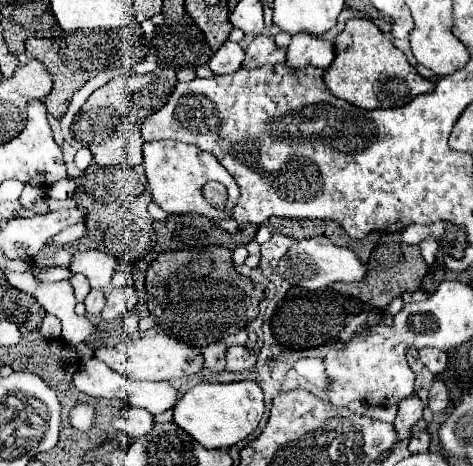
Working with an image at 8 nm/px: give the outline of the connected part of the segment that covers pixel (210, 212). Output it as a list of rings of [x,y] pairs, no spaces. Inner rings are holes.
[[[159,140],[159,142],[145,142],[143,144],[143,168],[147,176],[147,186],[151,192],[151,198],[155,204],[159,204],[167,214],[205,214],[215,220],[227,220],[231,216],[231,208],[235,206],[235,200],[239,198],[239,186],[235,184],[233,176],[215,160],[215,156],[183,142],[173,140]],[[215,180],[221,182],[227,188],[227,204],[225,208],[213,208],[203,198],[203,186],[205,182]]]

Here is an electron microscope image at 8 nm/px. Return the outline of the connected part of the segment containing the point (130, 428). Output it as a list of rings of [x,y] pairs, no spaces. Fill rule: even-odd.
[[[129,406],[127,410],[121,410],[117,418],[121,420],[121,430],[129,438],[141,438],[153,428],[153,416],[143,408]]]

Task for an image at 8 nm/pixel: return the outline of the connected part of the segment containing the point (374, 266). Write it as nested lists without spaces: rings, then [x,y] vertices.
[[[395,232],[395,234],[387,234],[387,236],[381,236],[381,238],[379,238],[375,250],[371,252],[369,272],[367,272],[365,280],[355,282],[355,284],[335,282],[333,288],[335,288],[337,292],[341,292],[341,294],[355,296],[355,298],[359,298],[361,302],[371,304],[371,306],[383,310],[391,300],[401,298],[403,292],[415,292],[415,290],[419,290],[419,286],[421,286],[425,274],[427,274],[427,266],[425,266],[423,258],[421,258],[419,246],[405,244],[405,242],[401,240],[401,234]]]

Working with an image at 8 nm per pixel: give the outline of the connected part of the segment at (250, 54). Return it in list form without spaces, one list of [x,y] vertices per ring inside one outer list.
[[[255,36],[253,42],[245,50],[245,68],[259,68],[263,64],[277,64],[279,60],[285,60],[285,50],[275,44],[271,36]]]

